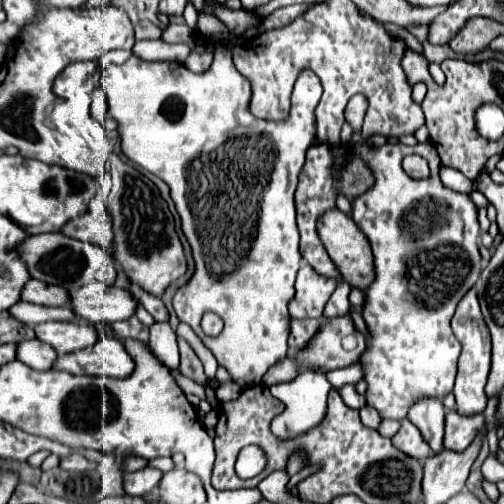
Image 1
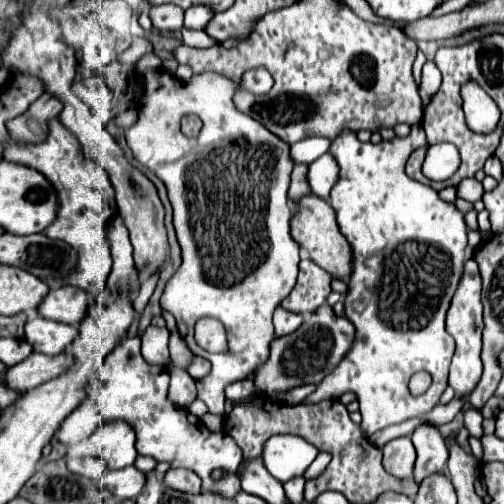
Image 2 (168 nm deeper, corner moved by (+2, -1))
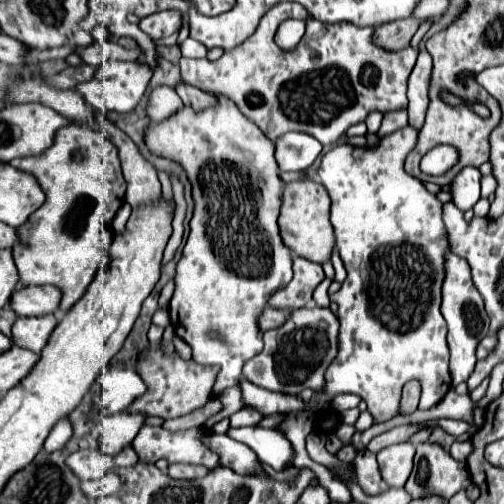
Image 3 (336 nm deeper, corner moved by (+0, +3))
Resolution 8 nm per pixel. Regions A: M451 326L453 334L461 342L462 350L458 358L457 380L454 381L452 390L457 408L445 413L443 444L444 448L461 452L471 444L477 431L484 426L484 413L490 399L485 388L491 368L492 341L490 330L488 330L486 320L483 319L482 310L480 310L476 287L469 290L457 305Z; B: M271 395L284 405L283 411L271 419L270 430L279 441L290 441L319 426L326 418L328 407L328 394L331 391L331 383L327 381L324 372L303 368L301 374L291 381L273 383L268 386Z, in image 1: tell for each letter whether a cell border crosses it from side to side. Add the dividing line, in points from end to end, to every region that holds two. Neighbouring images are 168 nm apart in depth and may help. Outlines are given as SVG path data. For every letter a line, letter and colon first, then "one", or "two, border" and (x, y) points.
A: two, border (456, 410), (464, 416), (476, 413), (483, 415)
B: one

